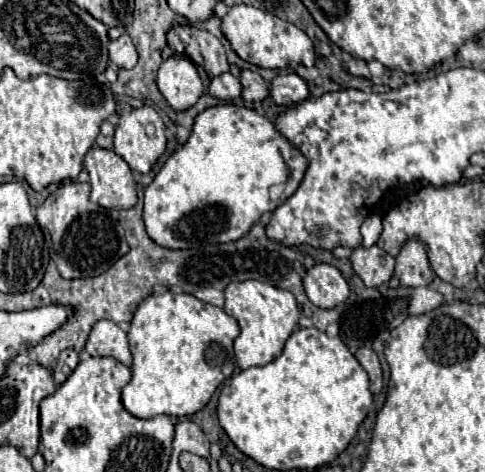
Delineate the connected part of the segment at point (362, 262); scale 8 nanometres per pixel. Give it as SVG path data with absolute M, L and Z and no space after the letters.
M378 245L356 247L350 255L350 263L366 287L380 287L388 283L394 273L394 257Z

